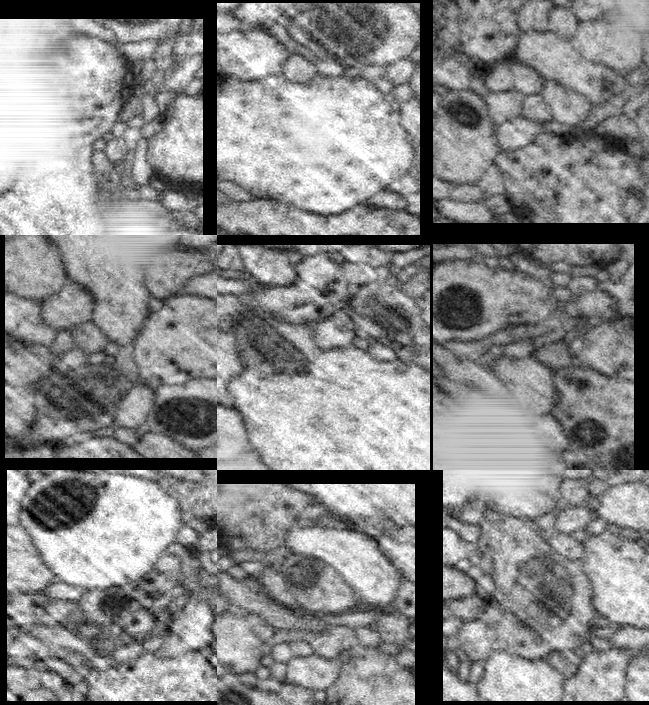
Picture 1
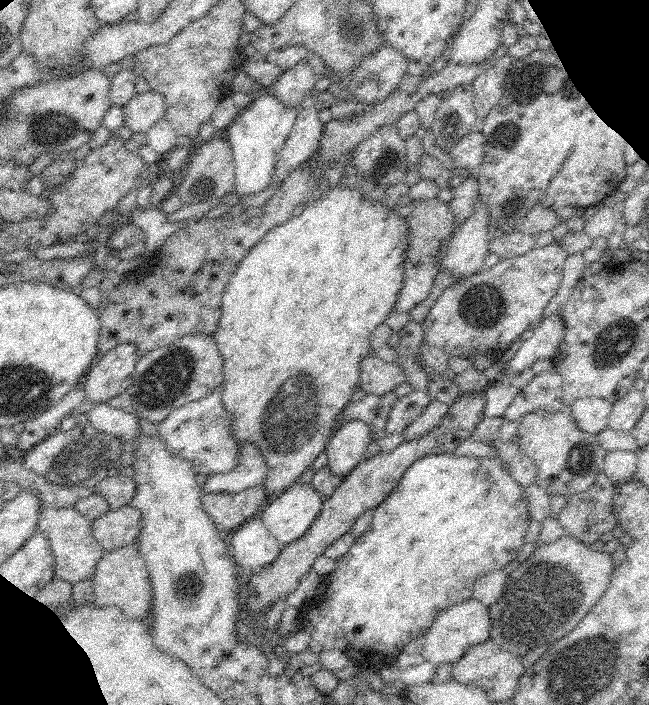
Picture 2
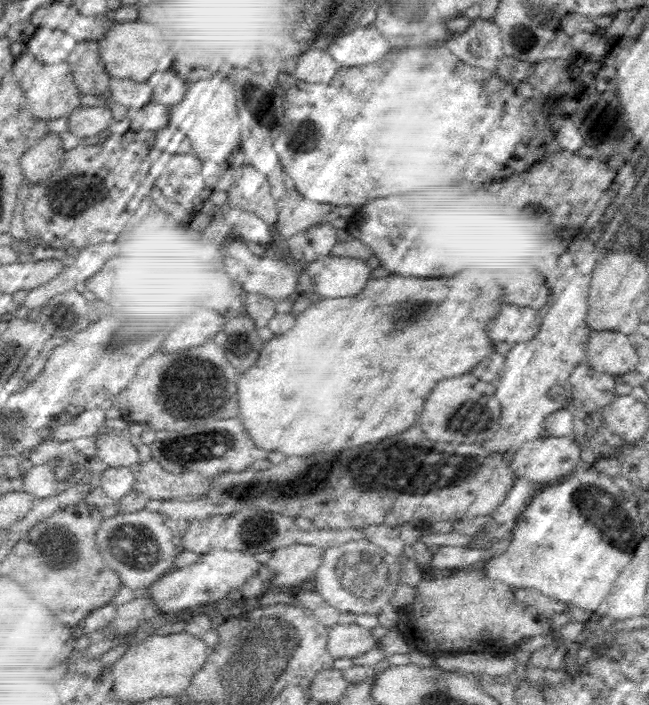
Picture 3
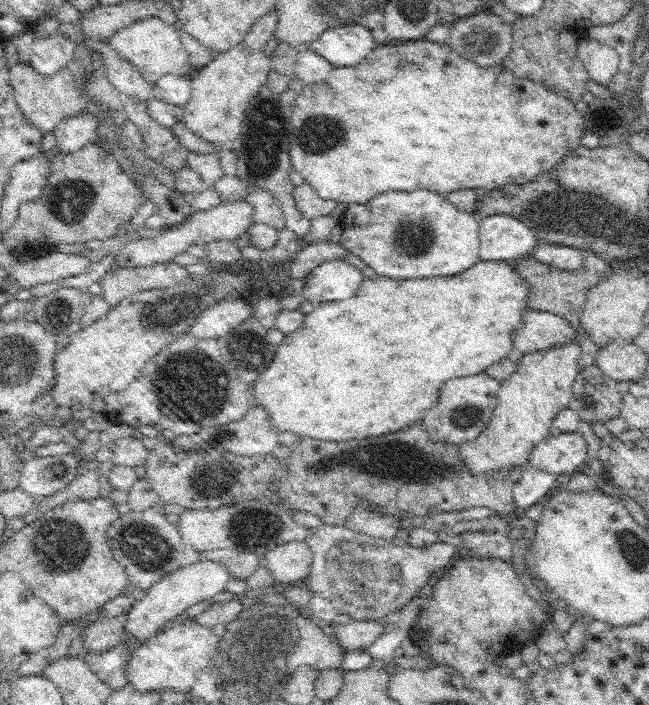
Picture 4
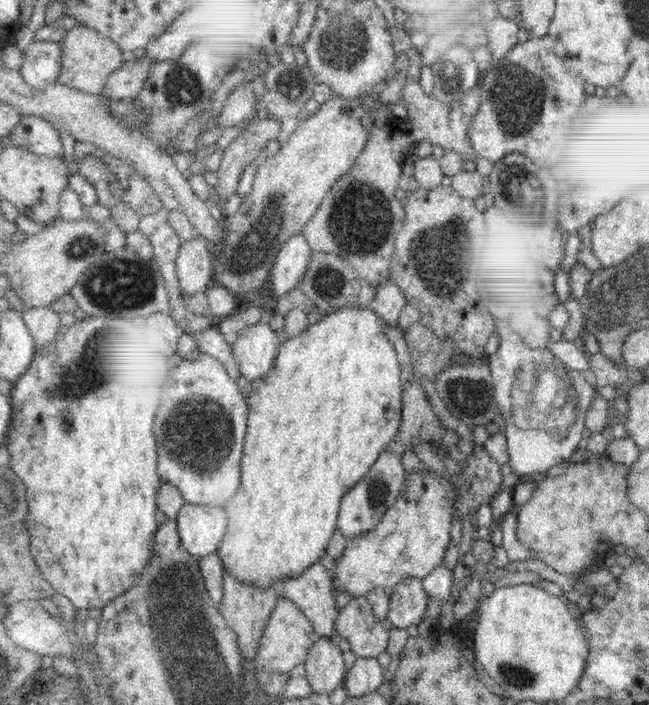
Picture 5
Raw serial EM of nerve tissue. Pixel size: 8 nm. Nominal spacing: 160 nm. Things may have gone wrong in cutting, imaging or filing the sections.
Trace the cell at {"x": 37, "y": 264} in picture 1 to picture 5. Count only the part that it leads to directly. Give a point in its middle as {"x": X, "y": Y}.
{"x": 287, "y": 642}

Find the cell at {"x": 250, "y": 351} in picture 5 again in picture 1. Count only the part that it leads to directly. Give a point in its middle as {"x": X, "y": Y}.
{"x": 267, "y": 265}

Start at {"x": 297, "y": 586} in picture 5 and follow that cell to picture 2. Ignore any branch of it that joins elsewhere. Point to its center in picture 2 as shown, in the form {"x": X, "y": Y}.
{"x": 249, "y": 470}

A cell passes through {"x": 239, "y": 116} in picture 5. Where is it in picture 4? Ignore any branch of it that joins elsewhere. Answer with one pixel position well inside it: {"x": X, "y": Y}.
{"x": 29, "y": 274}

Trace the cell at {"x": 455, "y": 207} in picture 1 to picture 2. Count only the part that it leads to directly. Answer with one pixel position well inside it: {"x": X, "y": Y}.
{"x": 547, "y": 335}

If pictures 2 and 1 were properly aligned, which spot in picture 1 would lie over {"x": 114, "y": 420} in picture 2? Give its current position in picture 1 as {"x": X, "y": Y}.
{"x": 118, "y": 410}

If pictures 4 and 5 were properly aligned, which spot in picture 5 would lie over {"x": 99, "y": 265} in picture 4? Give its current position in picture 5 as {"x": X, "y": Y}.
{"x": 244, "y": 124}

